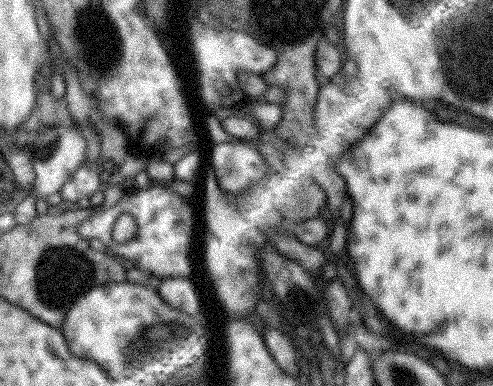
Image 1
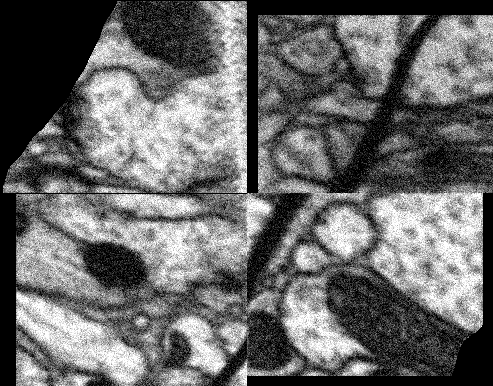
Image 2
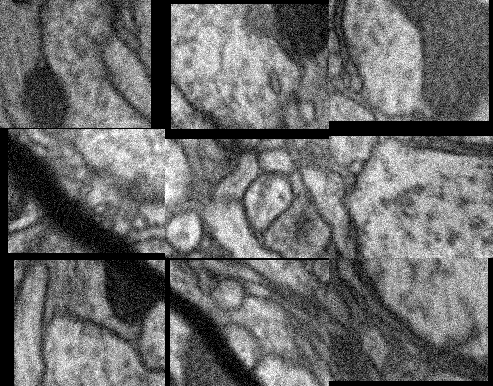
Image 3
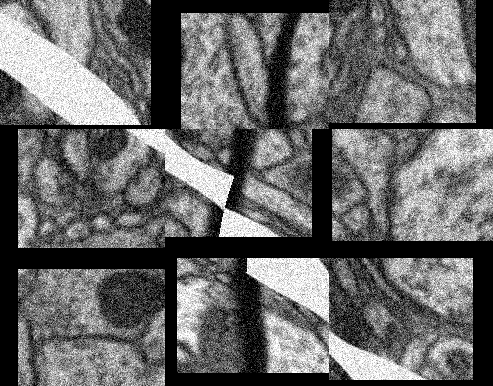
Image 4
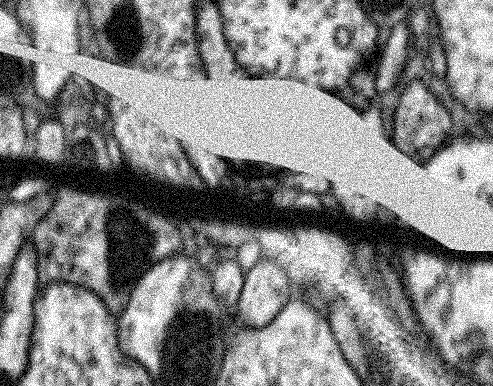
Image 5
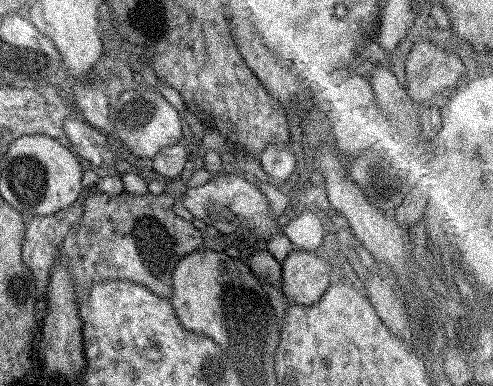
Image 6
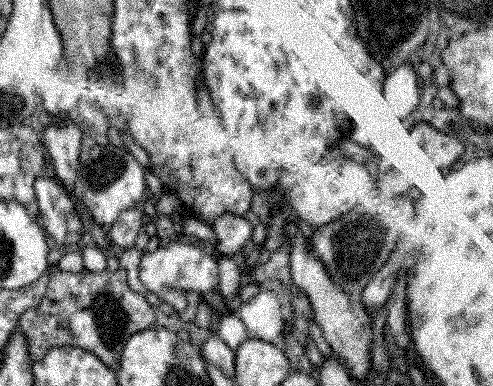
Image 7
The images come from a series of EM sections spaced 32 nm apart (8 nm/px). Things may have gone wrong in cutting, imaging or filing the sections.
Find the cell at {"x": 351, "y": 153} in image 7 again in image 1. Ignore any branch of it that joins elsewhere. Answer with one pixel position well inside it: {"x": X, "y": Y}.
{"x": 253, "y": 86}

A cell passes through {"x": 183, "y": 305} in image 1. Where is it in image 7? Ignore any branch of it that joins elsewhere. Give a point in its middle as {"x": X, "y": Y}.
{"x": 219, "y": 354}

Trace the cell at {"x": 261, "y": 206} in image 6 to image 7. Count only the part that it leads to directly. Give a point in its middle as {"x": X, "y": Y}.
{"x": 171, "y": 270}

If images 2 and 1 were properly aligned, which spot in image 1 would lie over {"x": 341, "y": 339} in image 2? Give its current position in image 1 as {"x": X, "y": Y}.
{"x": 110, "y": 347}

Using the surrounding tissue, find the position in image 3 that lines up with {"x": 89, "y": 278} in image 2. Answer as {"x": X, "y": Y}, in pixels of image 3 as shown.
{"x": 21, "y": 82}

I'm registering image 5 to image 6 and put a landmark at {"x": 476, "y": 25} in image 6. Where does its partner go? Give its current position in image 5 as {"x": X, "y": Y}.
{"x": 474, "y": 73}

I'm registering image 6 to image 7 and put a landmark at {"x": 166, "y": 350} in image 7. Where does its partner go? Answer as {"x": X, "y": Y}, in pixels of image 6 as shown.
{"x": 217, "y": 269}

